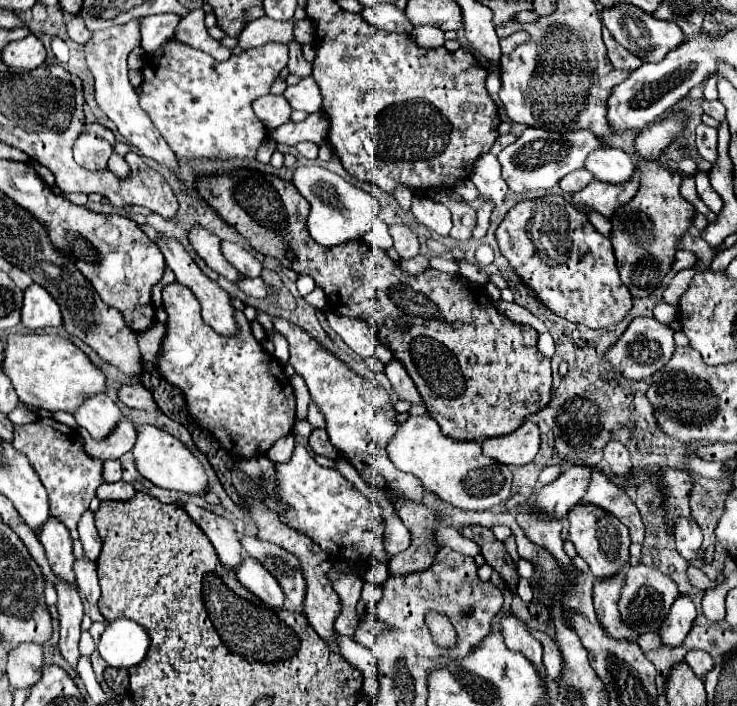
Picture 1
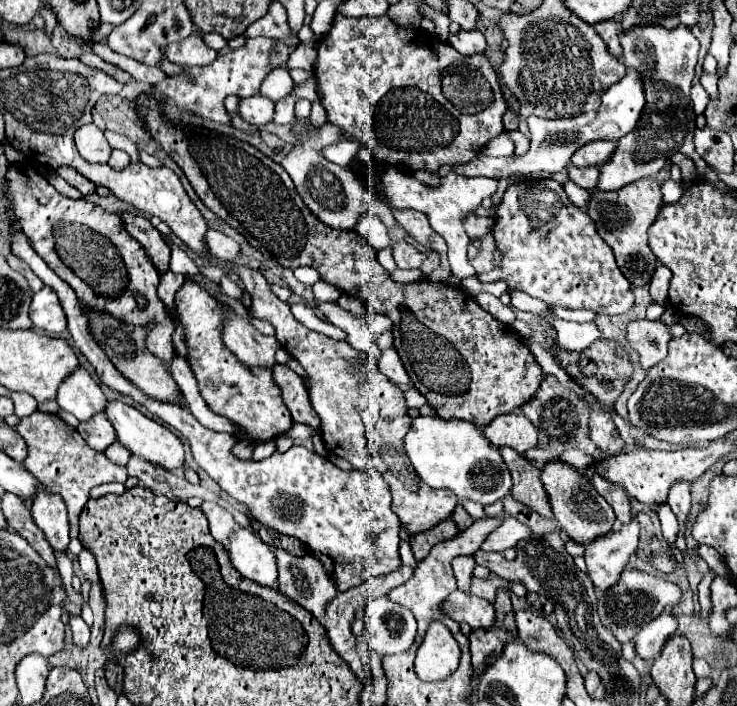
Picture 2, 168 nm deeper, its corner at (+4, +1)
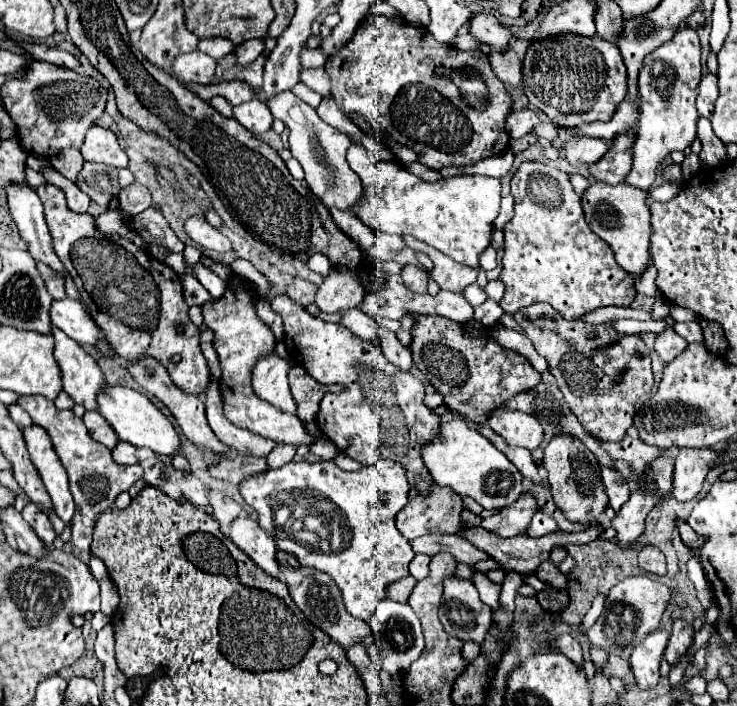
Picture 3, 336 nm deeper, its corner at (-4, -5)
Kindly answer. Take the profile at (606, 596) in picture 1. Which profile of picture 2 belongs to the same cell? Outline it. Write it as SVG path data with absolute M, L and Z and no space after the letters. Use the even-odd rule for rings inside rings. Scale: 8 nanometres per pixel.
M632 517L630 525L624 525L622 531L612 531L608 537L588 545L584 559L588 575L600 593L606 593L620 579L630 555L638 547L638 529L640 525Z

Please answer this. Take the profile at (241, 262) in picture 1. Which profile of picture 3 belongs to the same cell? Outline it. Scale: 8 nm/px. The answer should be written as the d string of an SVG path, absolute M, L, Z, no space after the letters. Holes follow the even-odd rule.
M190 217L184 223L186 235L196 241L198 245L202 245L208 251L218 251L218 253L226 253L232 249L232 243L226 235L222 235L218 229L214 229L204 217Z

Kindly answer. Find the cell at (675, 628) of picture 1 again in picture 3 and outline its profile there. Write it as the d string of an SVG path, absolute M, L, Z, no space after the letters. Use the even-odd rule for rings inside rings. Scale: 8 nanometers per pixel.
M654 631L644 639L644 643L636 645L630 655L630 667L636 681L636 687L640 689L654 689L660 681L660 659L664 653L664 647L668 643L668 633Z

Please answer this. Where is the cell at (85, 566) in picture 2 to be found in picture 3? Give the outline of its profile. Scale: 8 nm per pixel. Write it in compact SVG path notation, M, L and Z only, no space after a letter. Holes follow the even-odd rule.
M110 579L100 581L100 591L102 591L102 613L104 615L112 615L112 611L118 607L118 593L116 587Z

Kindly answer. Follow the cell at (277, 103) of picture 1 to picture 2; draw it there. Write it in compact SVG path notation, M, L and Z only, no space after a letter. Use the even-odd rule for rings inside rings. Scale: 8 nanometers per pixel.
M254 95L240 101L240 117L256 127L262 127L274 119L274 101L264 95Z

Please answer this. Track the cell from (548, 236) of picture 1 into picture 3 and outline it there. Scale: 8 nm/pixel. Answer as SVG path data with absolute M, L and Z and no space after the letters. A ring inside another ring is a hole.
M524 161L512 175L510 193L516 201L516 215L504 227L506 245L502 257L504 267L500 275L506 285L506 295L502 297L500 307L506 313L518 311L520 307L528 307L532 303L550 303L566 321L574 321L600 307L630 307L636 297L632 277L614 261L612 249L598 235L594 235L584 221L580 195L572 191L572 185L568 183L568 175L564 171L548 167L540 161Z

